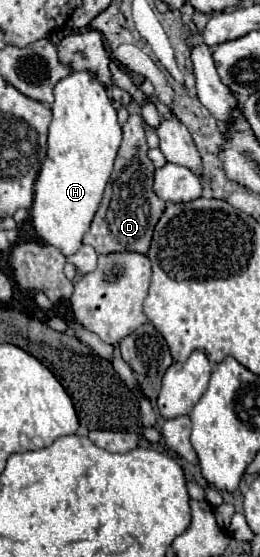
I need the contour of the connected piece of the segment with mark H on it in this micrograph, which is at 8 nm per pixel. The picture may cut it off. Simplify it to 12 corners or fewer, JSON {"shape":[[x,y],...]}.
{"shape":[[90,72],[54,88],[36,234],[68,258],[122,142]]}

